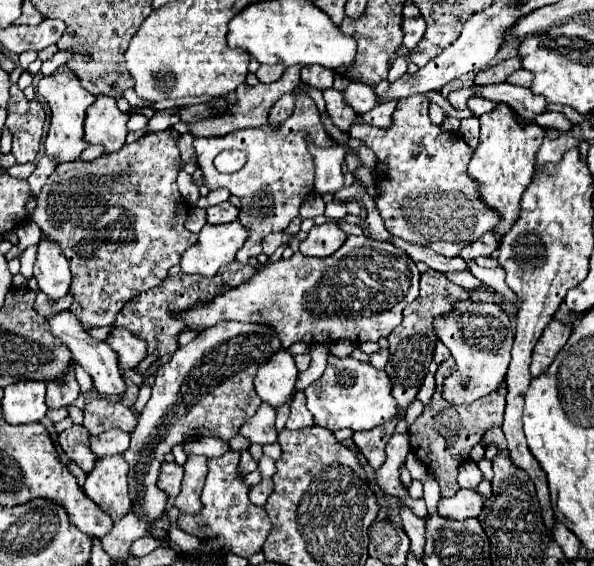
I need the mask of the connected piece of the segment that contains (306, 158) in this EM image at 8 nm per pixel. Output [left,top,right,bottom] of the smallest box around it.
[194,95,334,263]

